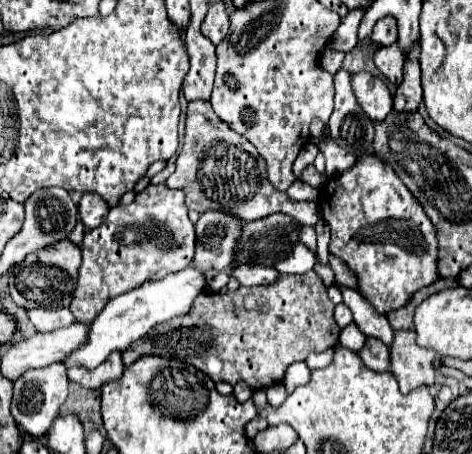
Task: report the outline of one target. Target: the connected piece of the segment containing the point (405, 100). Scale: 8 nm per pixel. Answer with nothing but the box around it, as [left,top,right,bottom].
[394,45,422,111]

